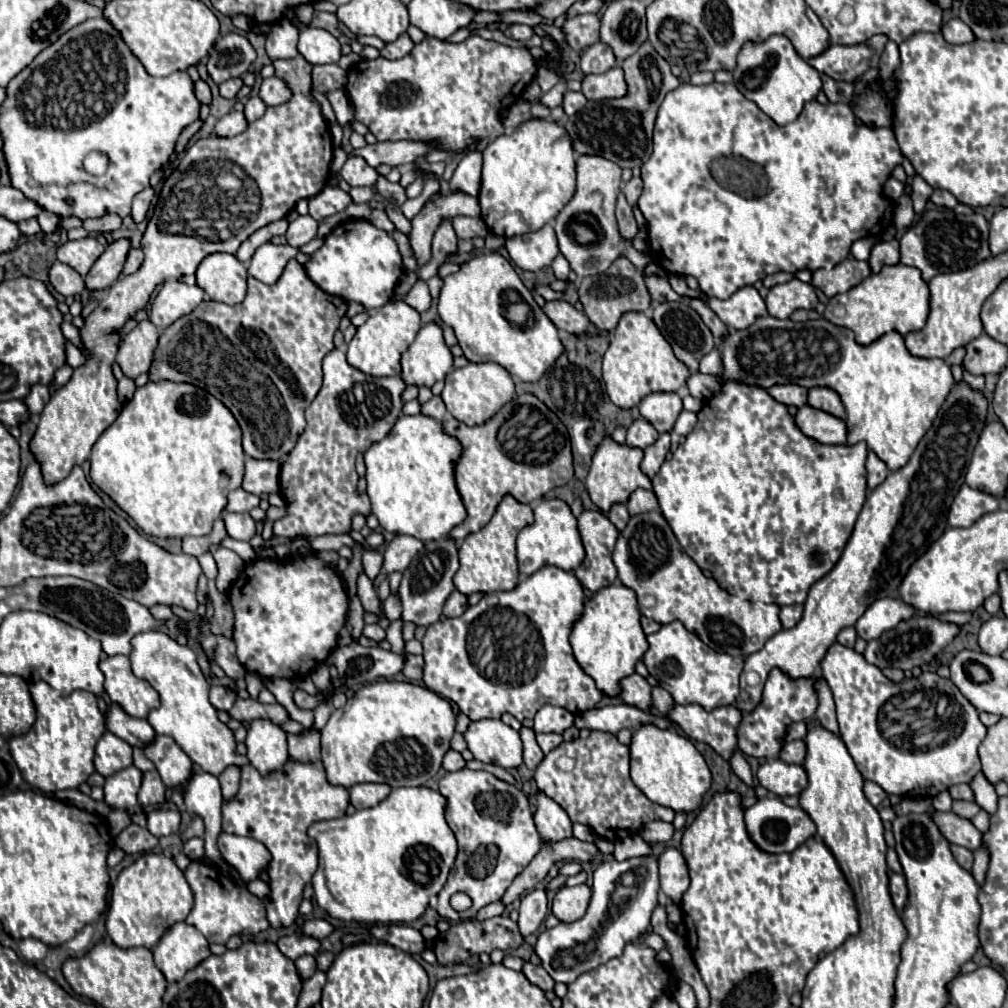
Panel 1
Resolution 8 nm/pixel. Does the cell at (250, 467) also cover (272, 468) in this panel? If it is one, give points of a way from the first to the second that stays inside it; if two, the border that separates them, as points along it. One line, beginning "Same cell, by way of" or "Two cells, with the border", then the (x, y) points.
Same cell, by way of (261, 467)

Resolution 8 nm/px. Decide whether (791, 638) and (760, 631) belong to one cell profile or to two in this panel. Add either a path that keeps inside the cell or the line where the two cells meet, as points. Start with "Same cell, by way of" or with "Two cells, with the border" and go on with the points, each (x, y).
Two cells, with the border (745, 658), (748, 655), (752, 655), (752, 653), (756, 653), (756, 651), (760, 651), (768, 639), (771, 639), (778, 631), (783, 630)

